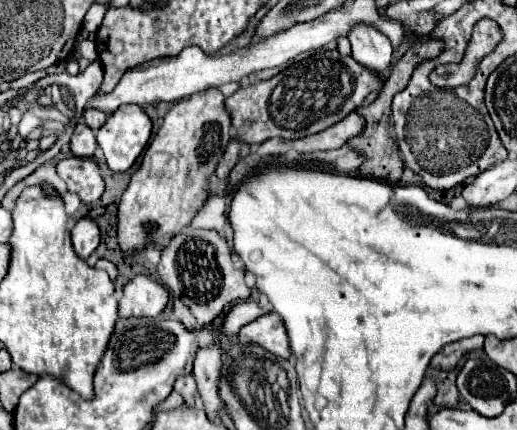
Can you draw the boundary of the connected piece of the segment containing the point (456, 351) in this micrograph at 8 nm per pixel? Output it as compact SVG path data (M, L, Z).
M471 336L471 338L463 338L463 340L455 340L445 344L437 356L431 360L431 366L435 368L443 368L443 370L451 370L457 366L457 362L461 360L461 356L469 350L479 350L483 348L483 336Z

